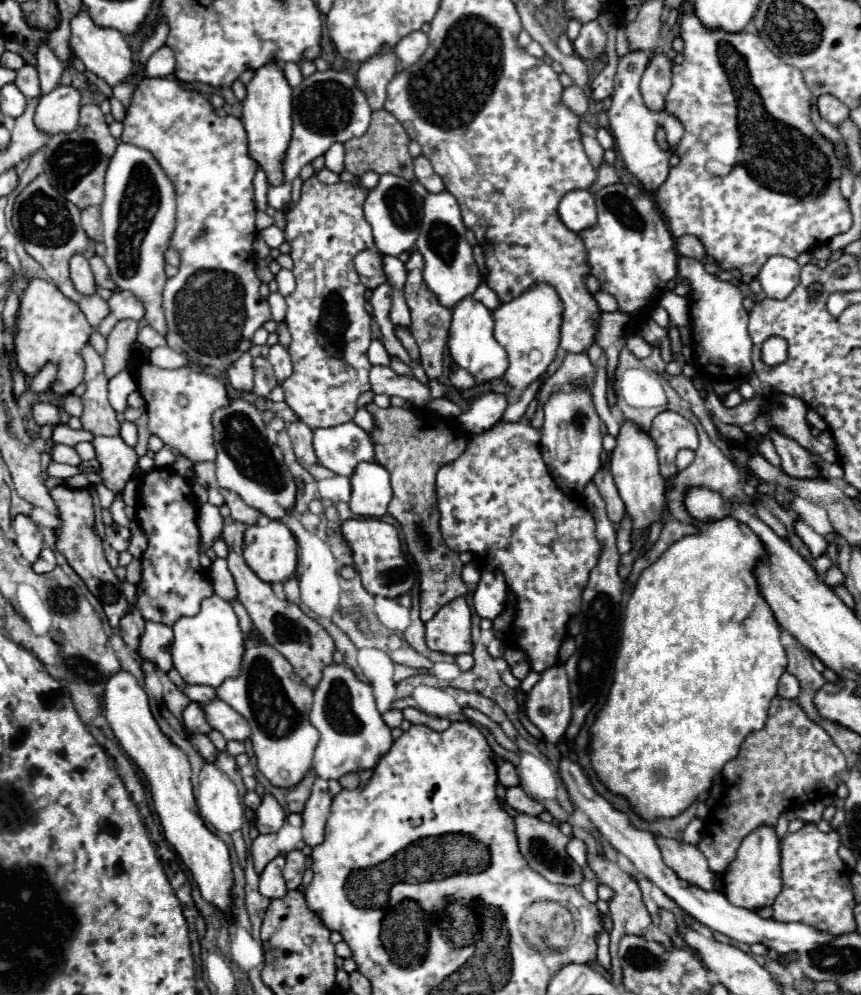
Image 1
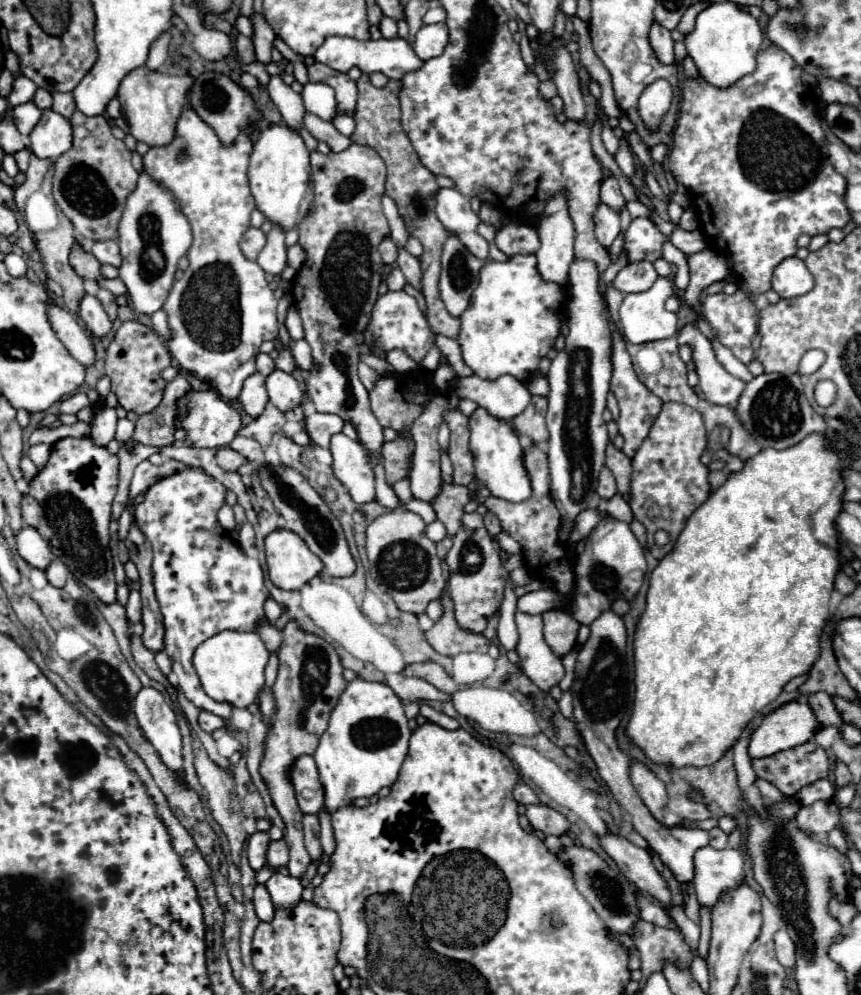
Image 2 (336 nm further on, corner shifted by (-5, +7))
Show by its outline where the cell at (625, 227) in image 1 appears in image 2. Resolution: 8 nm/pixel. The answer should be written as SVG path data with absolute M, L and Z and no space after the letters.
M647 217L633 219L629 229L623 231L625 249L629 251L629 261L655 261L661 257L661 245L665 235Z

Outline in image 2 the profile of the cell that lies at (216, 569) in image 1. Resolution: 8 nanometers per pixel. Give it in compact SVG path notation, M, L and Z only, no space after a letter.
M261 619L259 623L259 637L265 643L265 647L269 649L269 653L277 653L277 649L281 647L281 631L277 631L275 627L271 627L265 619Z

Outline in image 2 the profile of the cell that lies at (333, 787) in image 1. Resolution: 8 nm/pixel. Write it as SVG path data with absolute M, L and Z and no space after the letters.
M327 811L319 813L319 821L321 821L321 845L323 851L327 855L331 855L335 851L335 839L333 839L333 827L331 827L331 815Z

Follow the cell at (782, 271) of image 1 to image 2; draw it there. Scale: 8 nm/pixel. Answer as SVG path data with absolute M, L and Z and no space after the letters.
M789 257L777 265L771 285L773 285L771 289L777 291L781 297L799 297L809 293L815 281L801 259Z

